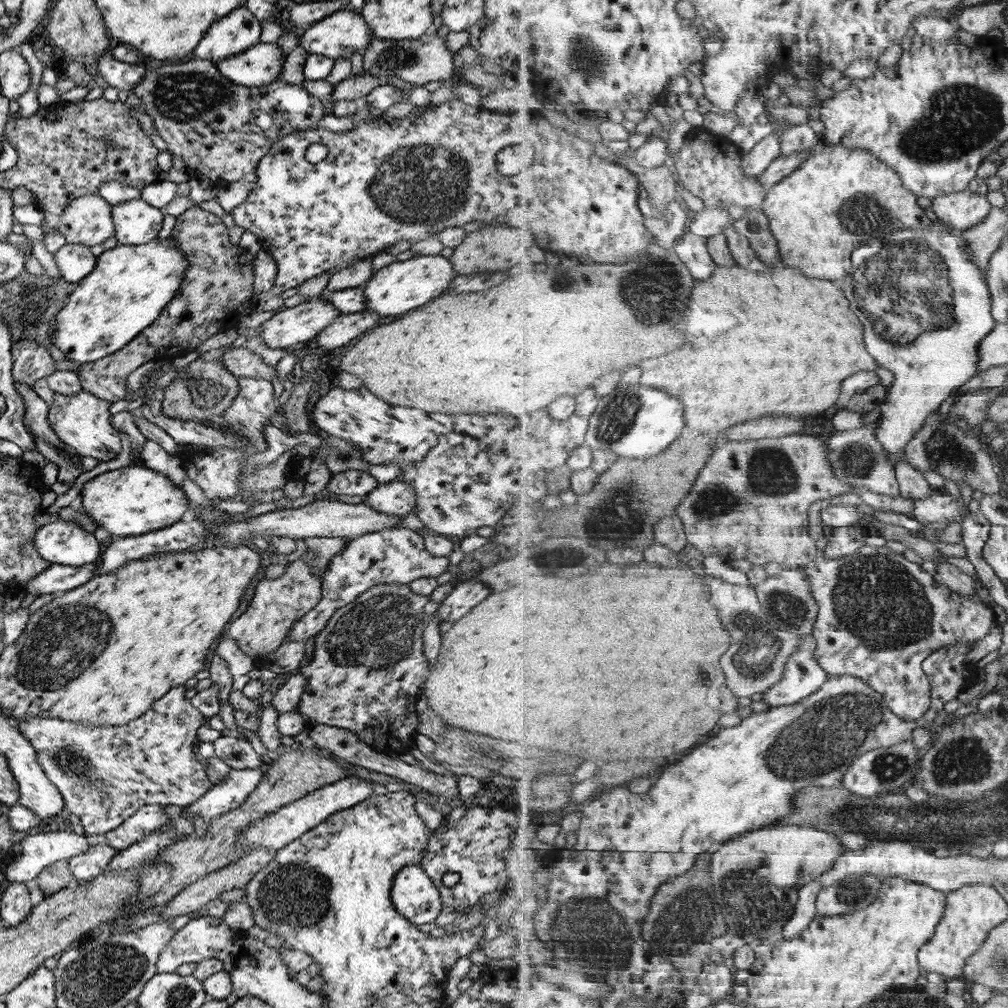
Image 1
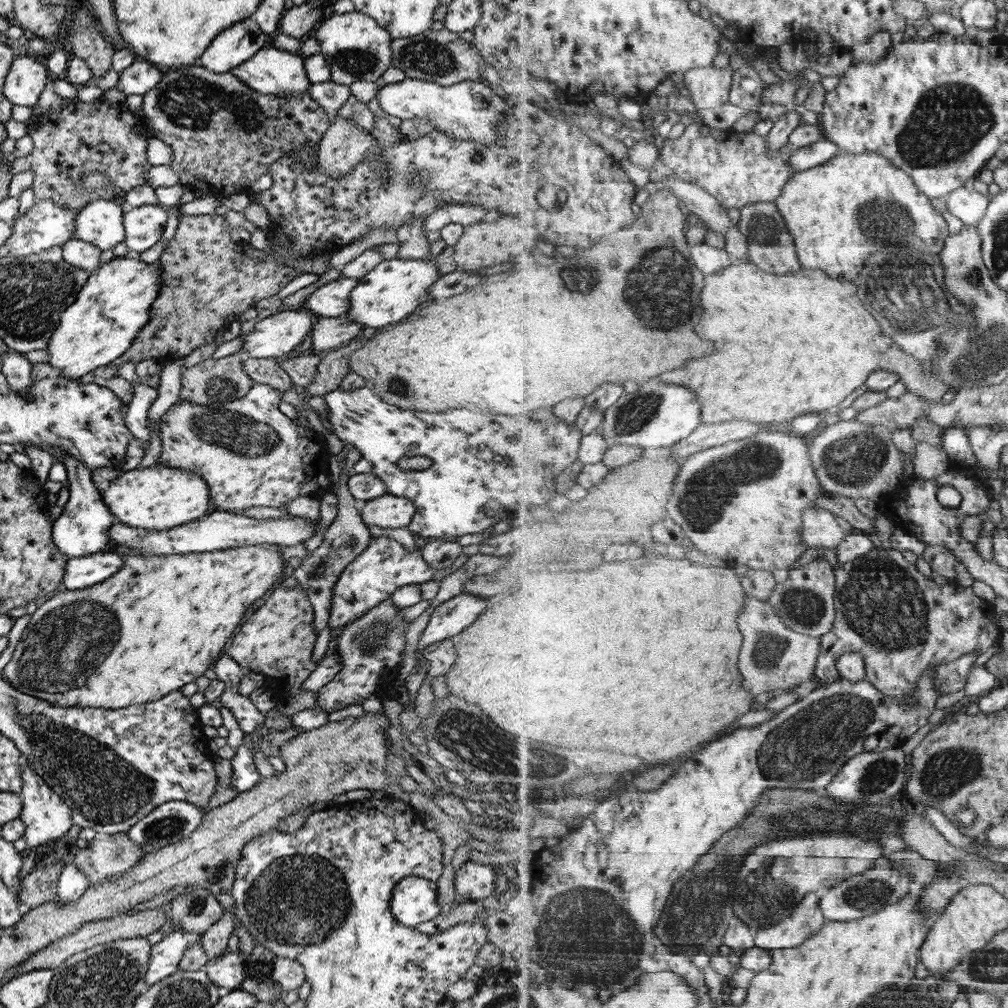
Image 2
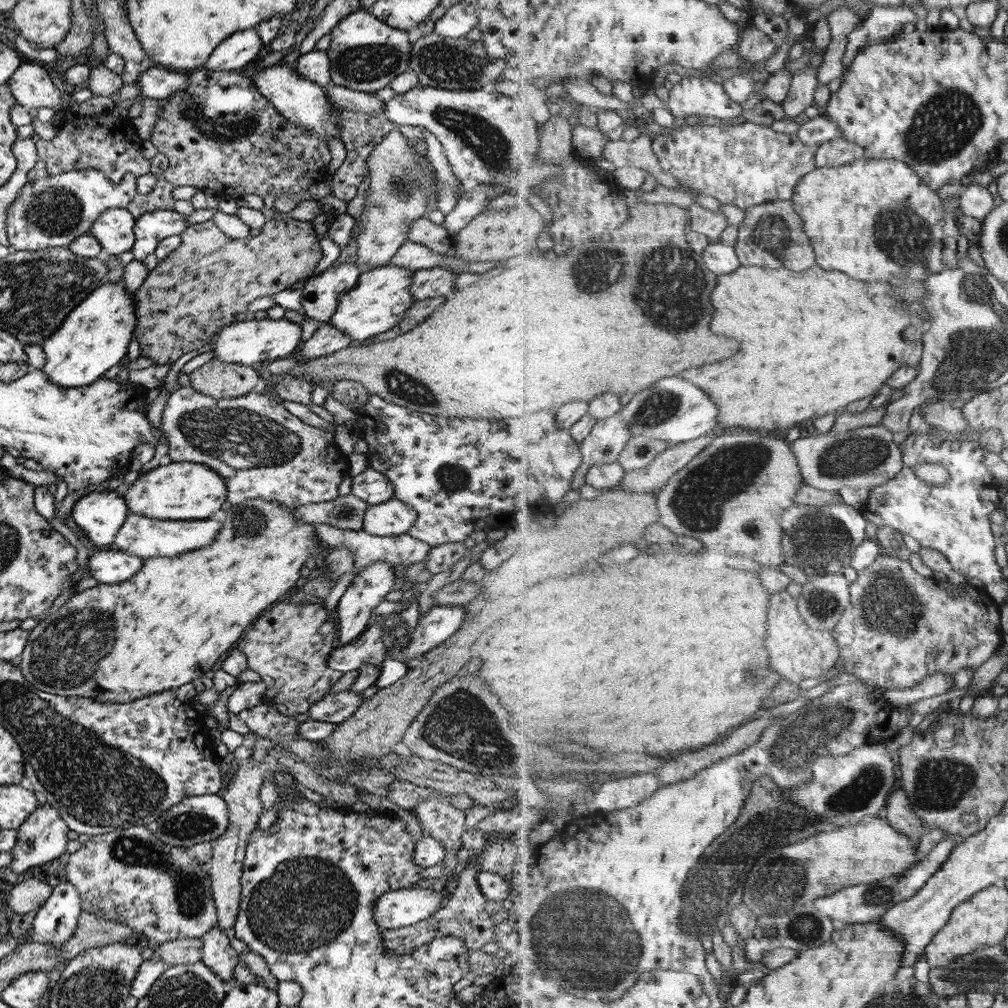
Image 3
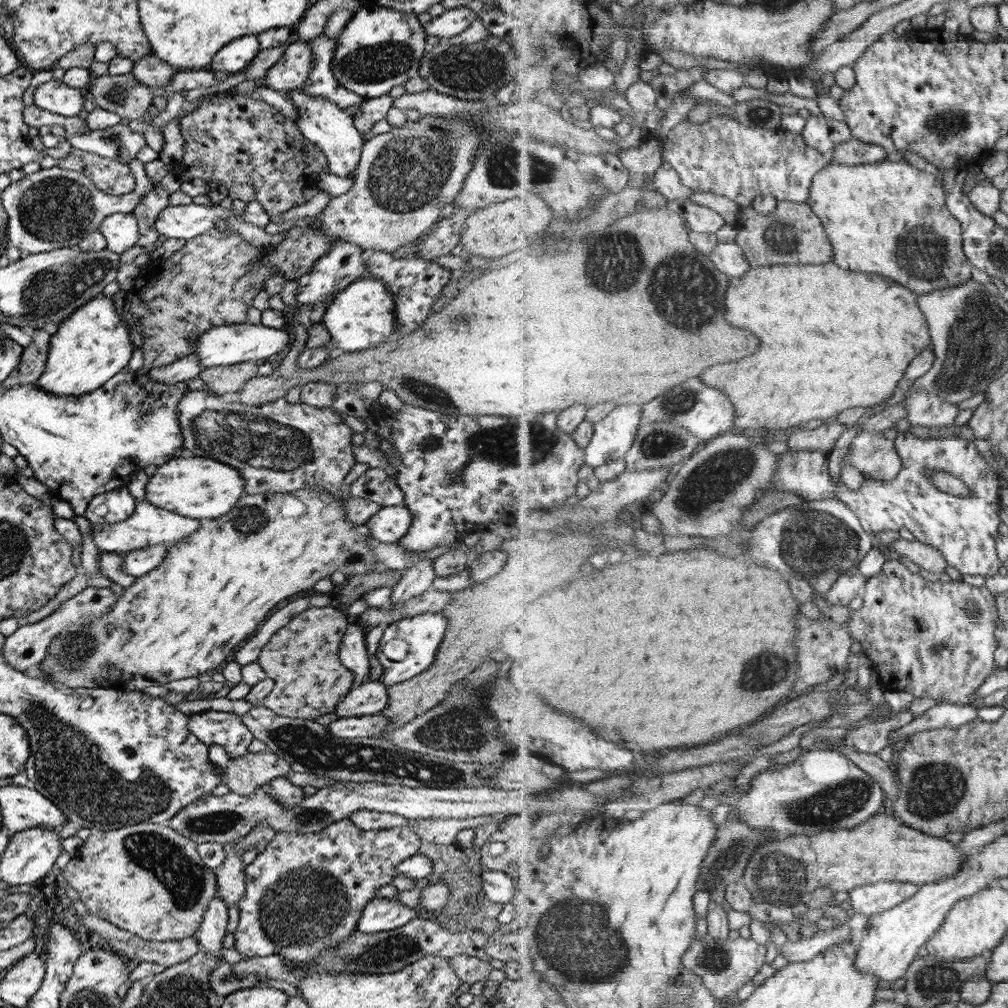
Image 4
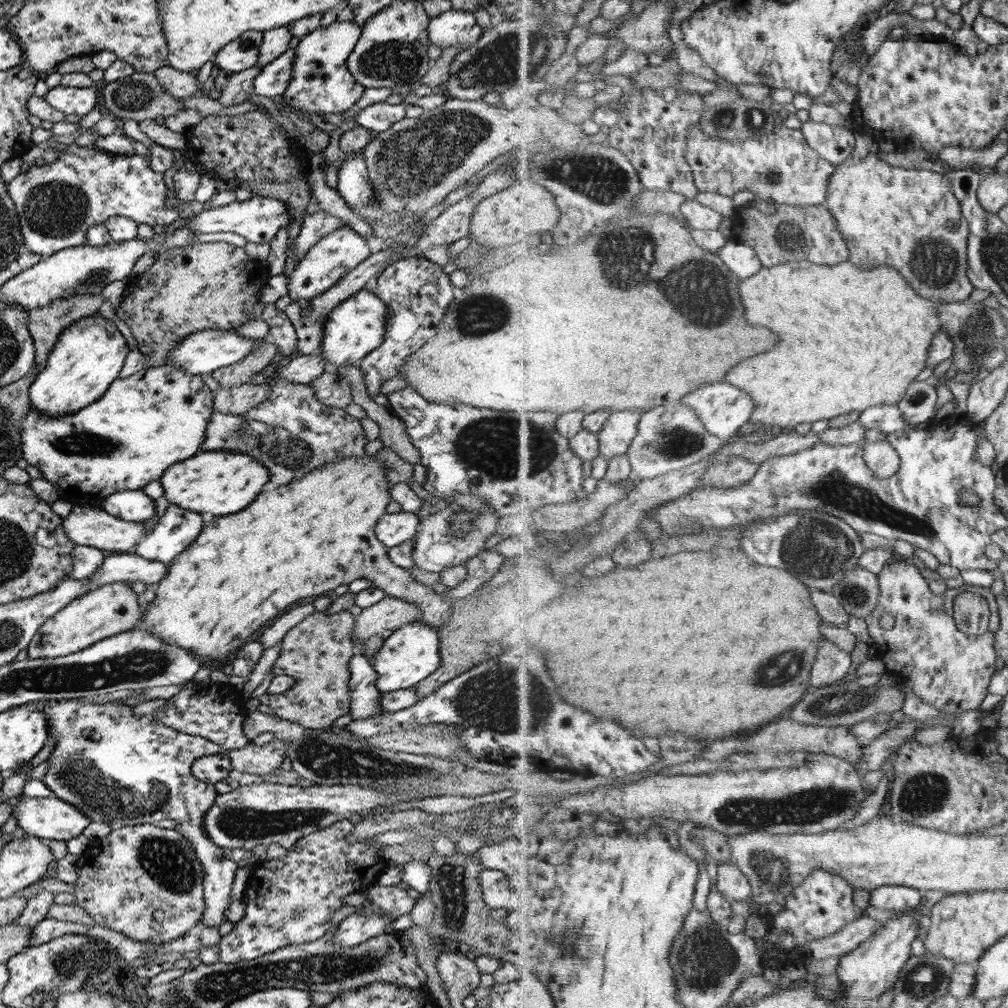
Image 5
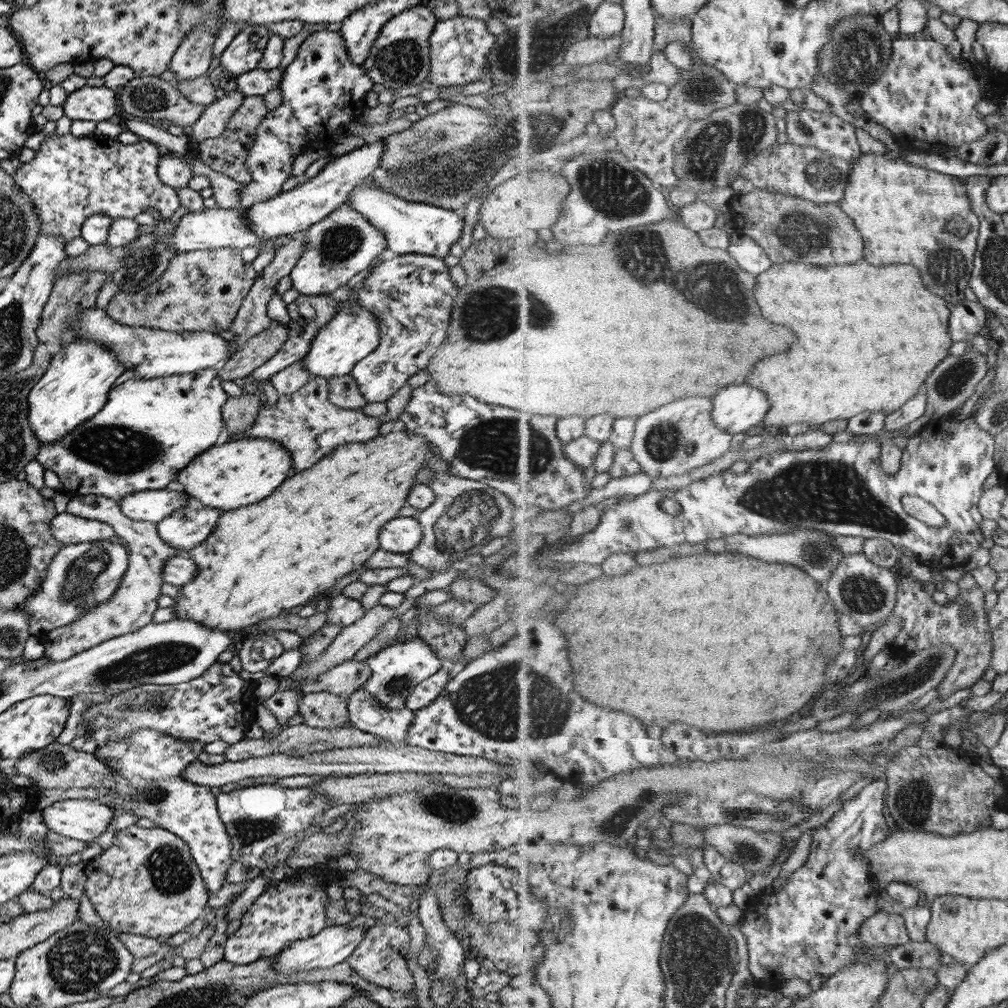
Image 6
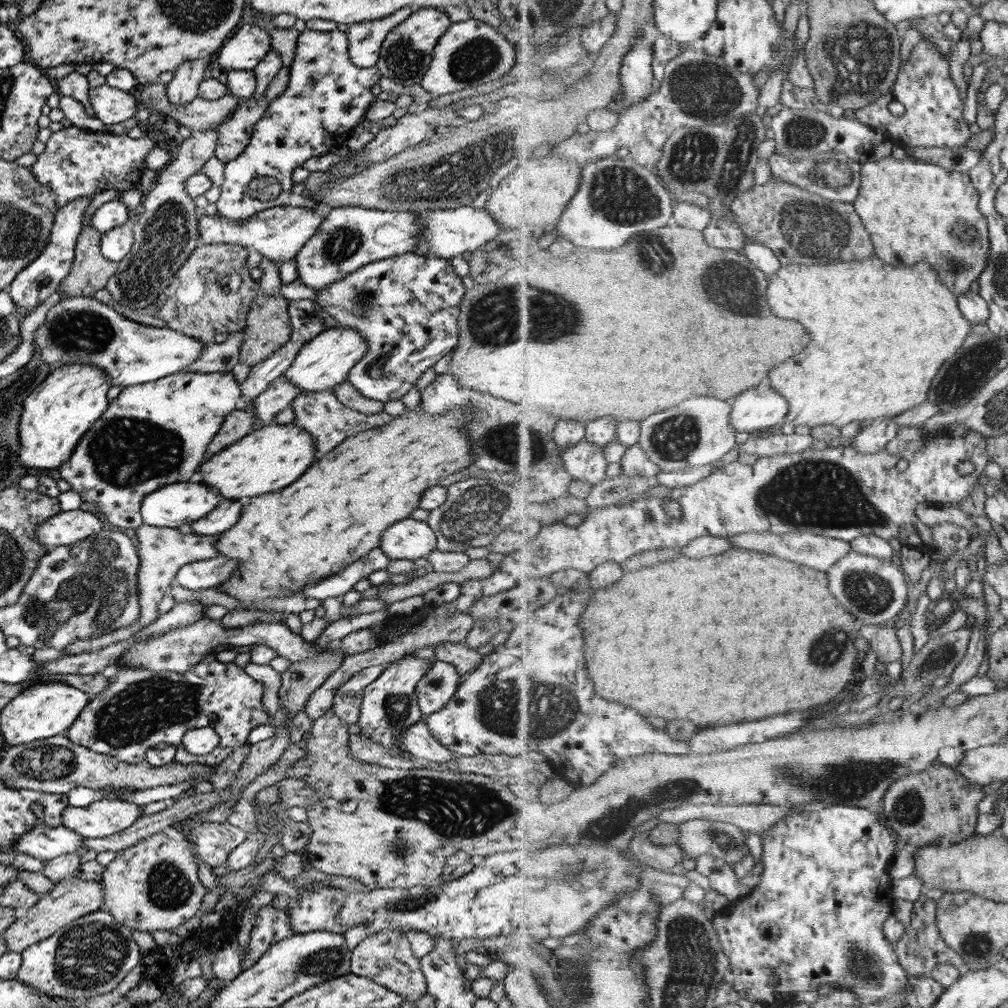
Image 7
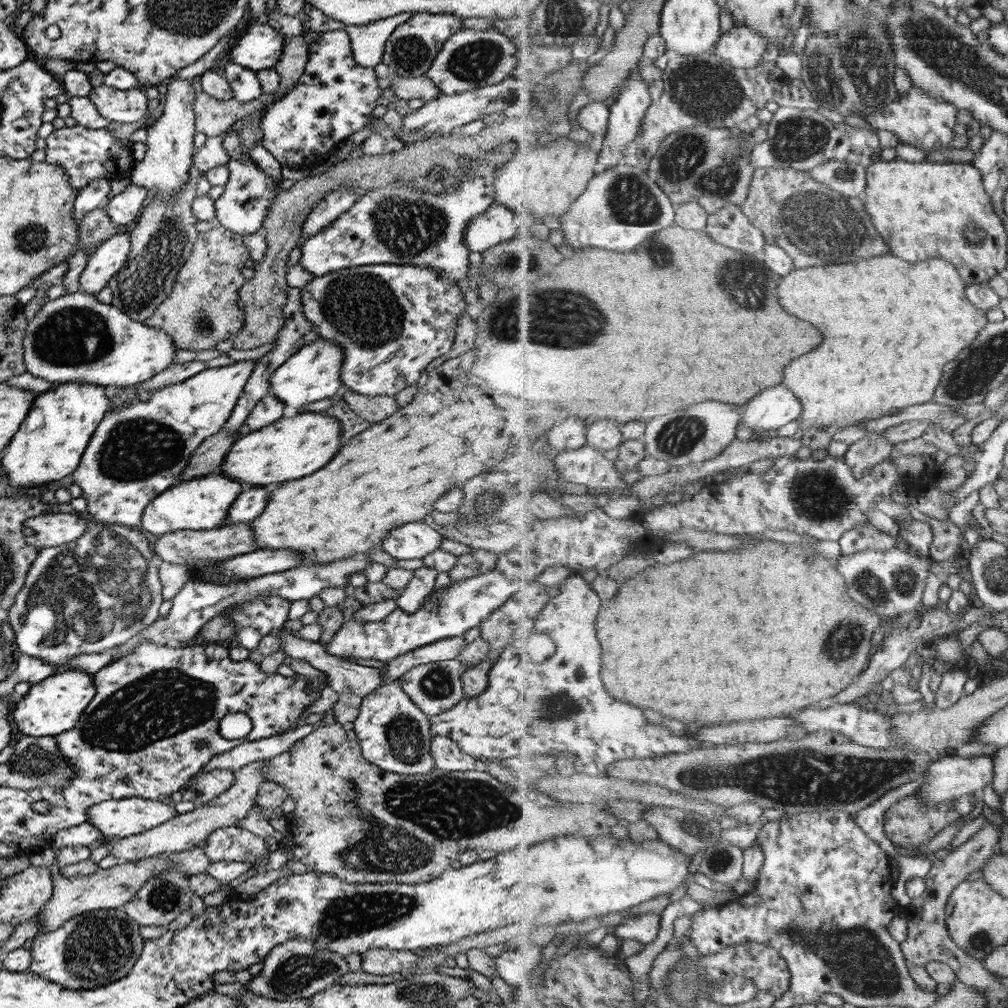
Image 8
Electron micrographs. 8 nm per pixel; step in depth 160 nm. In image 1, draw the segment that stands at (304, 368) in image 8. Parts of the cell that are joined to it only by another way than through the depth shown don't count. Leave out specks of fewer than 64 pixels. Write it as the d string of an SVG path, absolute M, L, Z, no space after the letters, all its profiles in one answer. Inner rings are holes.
M440 255L416 256L402 262L393 262L385 268L373 272L361 286L366 300L365 311L378 314L382 322L392 320L407 311L419 308L439 293L446 292L447 286L454 276L448 258Z

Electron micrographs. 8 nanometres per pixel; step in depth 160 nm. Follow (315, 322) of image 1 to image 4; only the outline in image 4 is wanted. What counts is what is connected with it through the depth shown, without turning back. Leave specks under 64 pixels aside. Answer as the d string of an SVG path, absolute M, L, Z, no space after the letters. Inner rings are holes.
M231 324L223 325L219 327L211 328L197 339L196 359L201 366L201 369L205 367L219 367L223 365L232 365L239 363L246 363L249 361L263 360L263 358L269 358L273 354L279 354L287 343L290 343L287 334L275 328L267 328L261 324Z

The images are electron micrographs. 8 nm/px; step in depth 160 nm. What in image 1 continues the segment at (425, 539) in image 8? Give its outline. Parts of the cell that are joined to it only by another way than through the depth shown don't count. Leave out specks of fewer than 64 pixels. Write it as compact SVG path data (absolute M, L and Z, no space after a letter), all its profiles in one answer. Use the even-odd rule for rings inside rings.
M401 480L377 485L364 497L364 503L384 515L405 516L416 504L414 488Z

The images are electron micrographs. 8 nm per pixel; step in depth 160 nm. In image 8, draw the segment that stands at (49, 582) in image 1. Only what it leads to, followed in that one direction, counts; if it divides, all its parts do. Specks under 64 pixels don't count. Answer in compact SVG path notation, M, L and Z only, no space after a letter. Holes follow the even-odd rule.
M253 486L240 492L230 504L224 524L252 521L263 510L267 497L270 495L270 488L271 486Z

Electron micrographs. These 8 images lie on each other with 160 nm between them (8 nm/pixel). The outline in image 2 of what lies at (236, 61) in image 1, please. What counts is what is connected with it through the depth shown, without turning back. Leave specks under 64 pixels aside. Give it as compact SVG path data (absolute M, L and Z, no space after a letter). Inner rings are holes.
M269 46L261 47L250 59L230 68L228 72L243 81L249 88L278 99L284 99L287 95L306 93L306 88L310 83L299 56Z

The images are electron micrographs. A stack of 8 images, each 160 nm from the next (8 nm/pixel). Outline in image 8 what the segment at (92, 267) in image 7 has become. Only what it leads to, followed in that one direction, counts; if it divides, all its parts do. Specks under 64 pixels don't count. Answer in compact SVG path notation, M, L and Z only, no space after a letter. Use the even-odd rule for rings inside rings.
M105 205L99 206L82 216L75 249L89 250L91 254L99 243L111 235L115 235L118 231L118 228L111 223L111 219L105 213Z

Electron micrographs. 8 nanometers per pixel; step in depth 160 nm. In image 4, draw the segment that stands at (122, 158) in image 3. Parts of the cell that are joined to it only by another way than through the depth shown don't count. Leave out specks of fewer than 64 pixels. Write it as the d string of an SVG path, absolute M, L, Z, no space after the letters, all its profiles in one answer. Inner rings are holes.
M77 146L71 147L65 157L57 159L55 166L85 175L103 194L109 196L127 195L134 188L134 178L128 165L79 150Z

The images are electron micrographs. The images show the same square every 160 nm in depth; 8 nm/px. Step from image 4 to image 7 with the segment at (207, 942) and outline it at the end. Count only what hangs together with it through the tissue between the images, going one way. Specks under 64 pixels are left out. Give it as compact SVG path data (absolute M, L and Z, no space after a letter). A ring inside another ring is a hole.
M201 813L187 816L181 820L181 827L183 827L183 836L194 846L194 853L199 856L200 860L210 866L210 868L222 866L225 862L226 856L238 845L245 840L246 834L239 828L232 827L226 821L221 824L215 822L197 822L201 817Z

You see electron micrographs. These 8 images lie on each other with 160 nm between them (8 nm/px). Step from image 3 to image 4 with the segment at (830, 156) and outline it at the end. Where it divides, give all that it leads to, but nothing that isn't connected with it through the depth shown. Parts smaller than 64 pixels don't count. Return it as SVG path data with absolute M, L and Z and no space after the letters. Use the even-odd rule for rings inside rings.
M853 136L851 140L834 148L832 162L857 165L888 160L888 152L879 145L867 144Z

